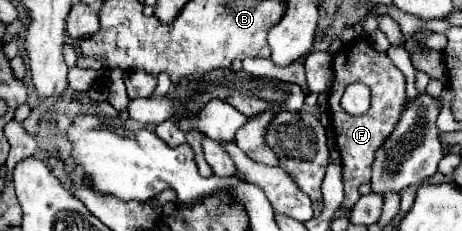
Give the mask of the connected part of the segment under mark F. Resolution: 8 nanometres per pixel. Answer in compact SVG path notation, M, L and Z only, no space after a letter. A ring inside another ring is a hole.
M366 39L346 43L334 57L334 85L328 95L328 105L332 111L332 125L336 131L336 145L342 161L342 181L344 181L344 201L340 211L348 213L360 199L358 187L368 183L372 177L372 163L376 151L384 145L404 111L406 103L406 79L400 69L394 67L386 53L378 53ZM350 83L364 83L372 91L370 109L364 115L350 115L340 107L340 97Z

